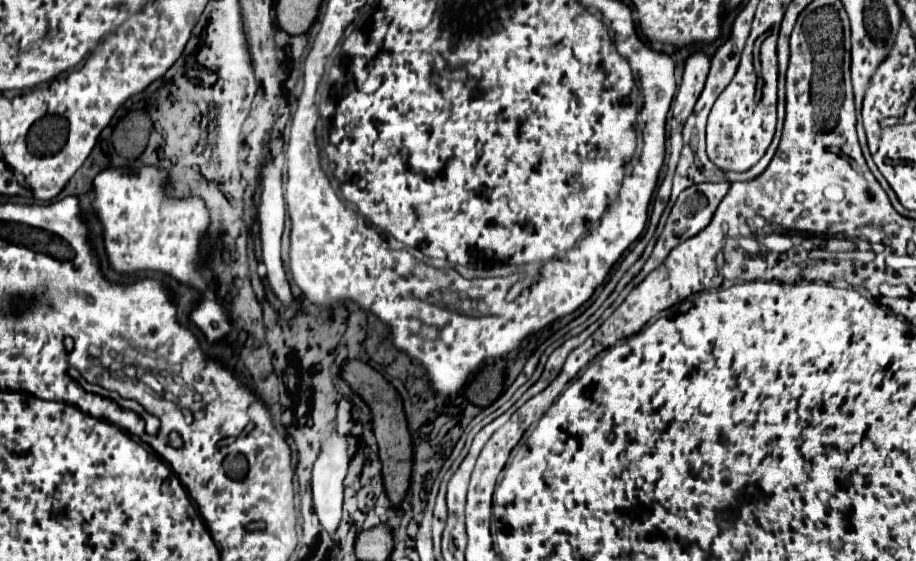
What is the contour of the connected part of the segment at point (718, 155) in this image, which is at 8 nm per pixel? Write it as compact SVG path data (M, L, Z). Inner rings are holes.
M751 29L751 37L747 43L746 52L742 53L738 69L733 81L727 85L727 89L717 97L715 109L709 113L707 121L707 155L715 167L721 171L749 171L767 151L773 133L775 133L775 113L777 113L777 69L767 69L769 73L763 73L765 77L765 89L761 95L761 101L757 103L753 99L757 75L753 67L753 41L763 35L763 29Z

